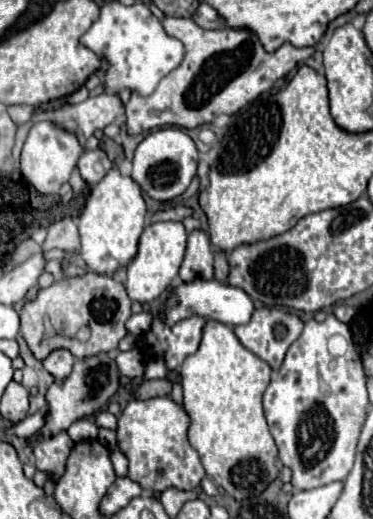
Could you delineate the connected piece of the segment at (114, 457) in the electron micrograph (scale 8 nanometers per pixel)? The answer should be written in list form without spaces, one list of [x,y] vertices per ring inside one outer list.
[[[115,446],[113,450],[111,450],[111,462],[113,462],[113,468],[115,468],[115,472],[117,472],[117,476],[123,476],[123,474],[127,474],[127,456],[121,452],[121,448],[119,446]]]

